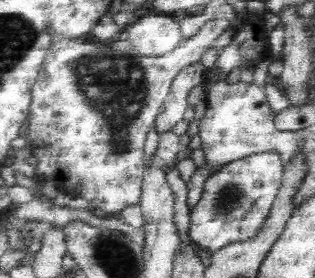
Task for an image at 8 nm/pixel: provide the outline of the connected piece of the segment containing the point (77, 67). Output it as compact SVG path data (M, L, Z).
M216 18L215 20L209 20L204 22L199 28L198 32L194 36L182 40L180 46L171 50L169 53L164 54L160 57L142 56L135 52L135 48L128 40L117 40L101 43L96 41L85 41L82 42L76 39L67 39L54 33L52 31L50 44L48 45L44 60L42 61L40 70L37 74L36 83L32 90L32 103L30 108L30 115L26 124L25 131L28 138L28 148L30 151L33 161L34 173L37 174L36 180L53 180L55 182L58 191L62 192L74 192L80 194L80 196L86 198L90 202L90 206L95 210L99 210L101 214L117 214L122 212L124 208L128 206L134 206L138 204L141 198L142 190L142 177L144 171L144 146L147 133L151 130L151 127L155 124L156 116L160 112L160 106L166 99L170 92L171 85L173 84L174 78L181 68L194 64L201 60L202 55L211 48L211 42L216 40L226 29L230 28L230 22L226 18Z

